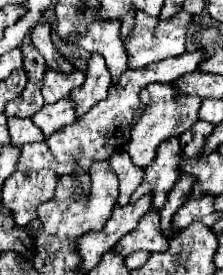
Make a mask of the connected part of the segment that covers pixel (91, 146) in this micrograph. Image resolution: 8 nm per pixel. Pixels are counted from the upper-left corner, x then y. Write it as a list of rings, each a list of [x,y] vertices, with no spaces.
[[[196,50],[190,54],[176,56],[176,58],[152,62],[152,64],[138,68],[138,70],[128,68],[120,76],[118,84],[110,88],[108,96],[104,100],[100,100],[100,104],[96,104],[90,112],[86,112],[86,116],[82,116],[80,120],[70,124],[68,128],[62,128],[60,132],[52,134],[50,138],[42,140],[38,144],[24,144],[20,148],[20,158],[18,158],[16,170],[30,172],[30,170],[52,168],[52,172],[56,172],[56,174],[72,174],[72,172],[76,172],[76,168],[84,170],[92,162],[108,160],[114,154],[114,150],[118,150],[124,144],[124,134],[130,132],[130,122],[134,122],[134,118],[140,112],[140,106],[142,106],[138,100],[140,90],[152,82],[166,82],[168,84],[168,82],[176,80],[178,76],[196,70],[202,58],[204,58],[204,52]]]

